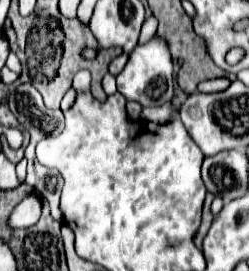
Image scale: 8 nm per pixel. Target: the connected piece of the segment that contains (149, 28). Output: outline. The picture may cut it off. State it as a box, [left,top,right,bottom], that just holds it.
[139,16,157,42]

